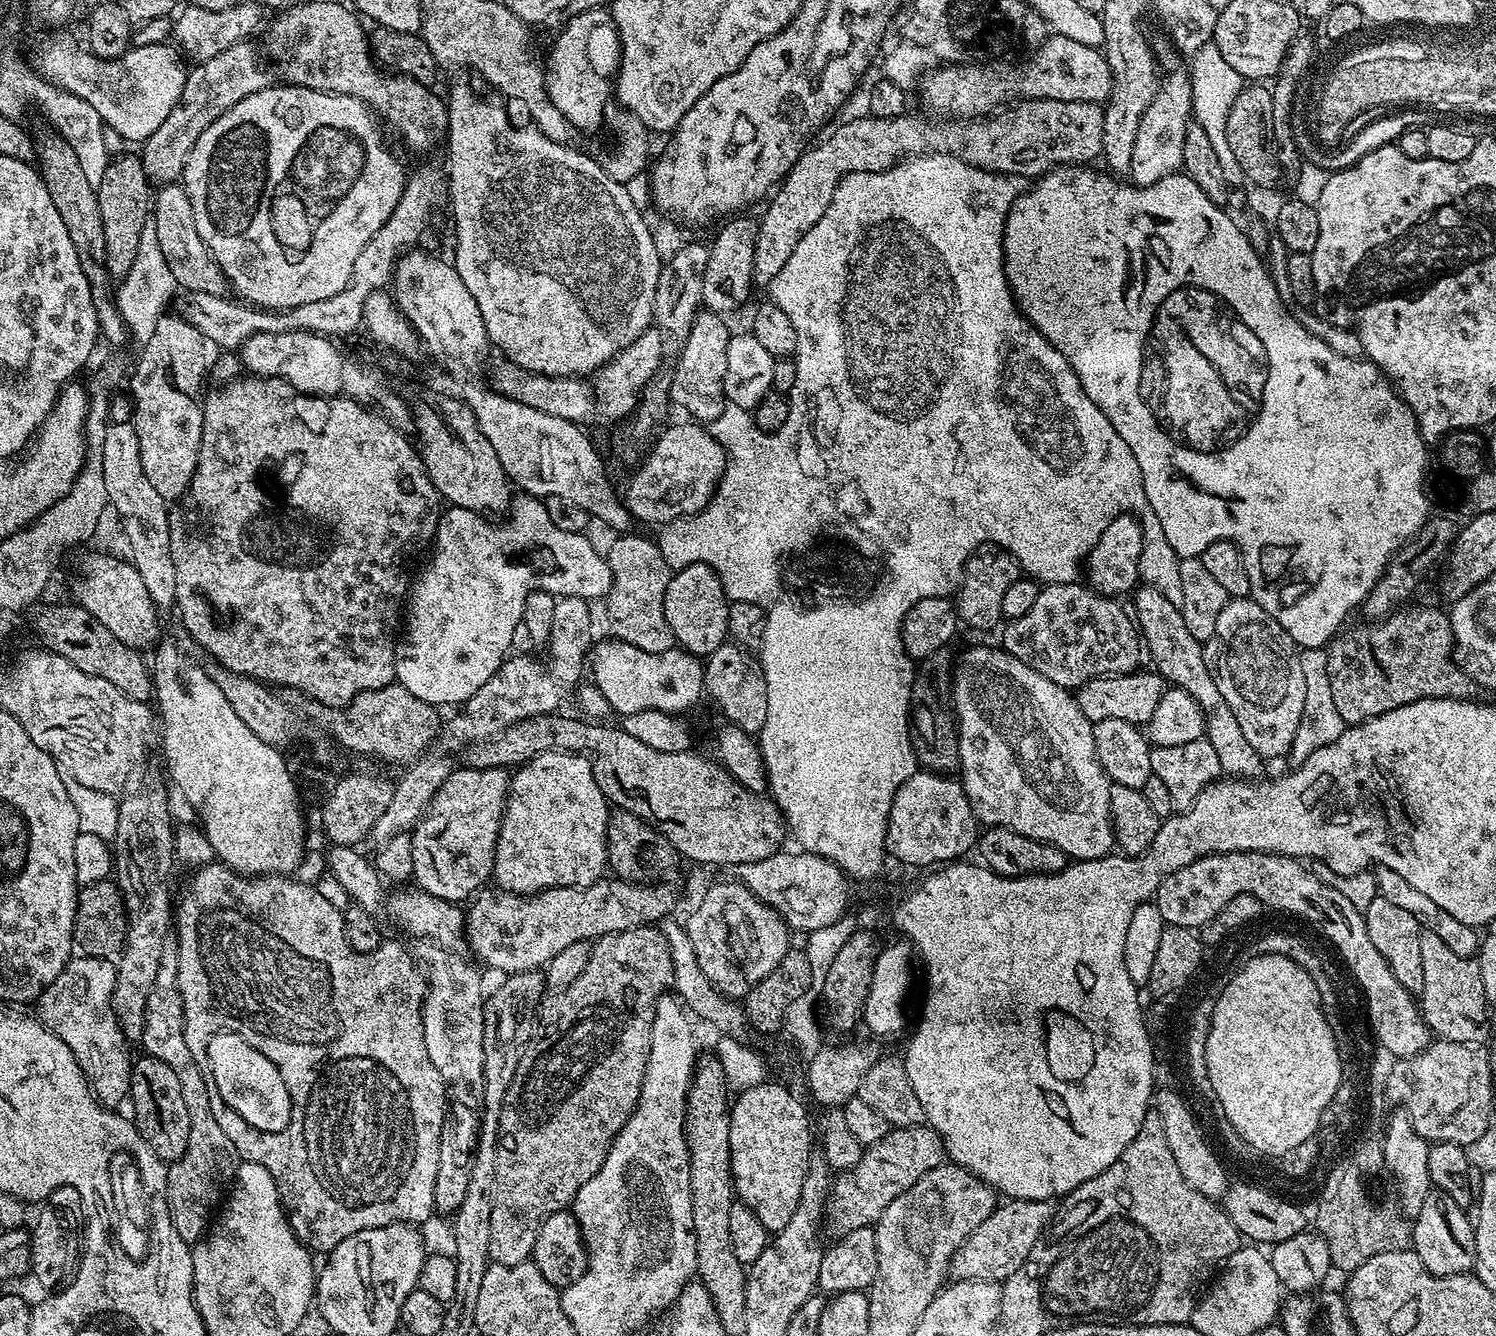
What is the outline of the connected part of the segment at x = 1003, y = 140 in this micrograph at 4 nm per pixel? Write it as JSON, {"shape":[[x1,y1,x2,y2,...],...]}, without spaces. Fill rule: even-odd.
{"shape":[[1021,100,995,114,984,118,929,118,905,114,898,118,878,118,863,114,857,120,840,124,817,148,809,147,794,162,787,176,780,181,767,201,764,217,759,217,754,246,753,281,757,285,771,285,773,278,786,266,794,246,826,214,834,190,851,172,881,172,893,168,898,158,911,158,925,152,928,154,951,154,957,160,975,168,987,168,989,172,1001,172,1004,176,1039,178,1057,166,1084,166,1102,153,1102,124,1104,109,1094,102,1062,102,1061,100]]}

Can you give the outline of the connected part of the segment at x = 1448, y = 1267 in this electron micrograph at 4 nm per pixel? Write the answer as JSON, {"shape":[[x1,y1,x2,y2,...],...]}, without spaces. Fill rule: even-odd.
{"shape":[[1435,1190,1426,1194,1426,1202,1422,1202,1422,1210,1418,1210,1411,1229,1411,1251,1422,1258,1422,1266,1426,1266,1426,1270,1436,1276,1453,1276,1473,1271,1476,1263,1476,1230,1469,1213,1458,1206,1450,1194]]}

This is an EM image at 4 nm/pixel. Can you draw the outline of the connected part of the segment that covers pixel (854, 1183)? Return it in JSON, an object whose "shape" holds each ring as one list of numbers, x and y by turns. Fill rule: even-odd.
{"shape":[[932,1127,892,1128,877,1144,865,1147,862,1158,858,1158,853,1168,833,1179,828,1195,827,1231,837,1232,836,1236,841,1238,859,1228,872,1228,882,1210,886,1210,898,1194,910,1190,922,1174,934,1170,945,1160,944,1139]]}

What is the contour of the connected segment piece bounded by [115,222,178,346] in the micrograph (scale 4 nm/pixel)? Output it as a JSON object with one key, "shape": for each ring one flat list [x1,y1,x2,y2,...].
{"shape":[[152,222,142,230,142,242,138,242,138,258,134,258,134,266,130,266,130,274,115,289,116,305,120,307,122,318,128,327,128,335,137,345,150,342,154,330,158,326,158,318,165,315,172,295,178,292,174,274,170,274,170,266,166,266,166,258,162,255,162,246,158,244,156,225]]}

